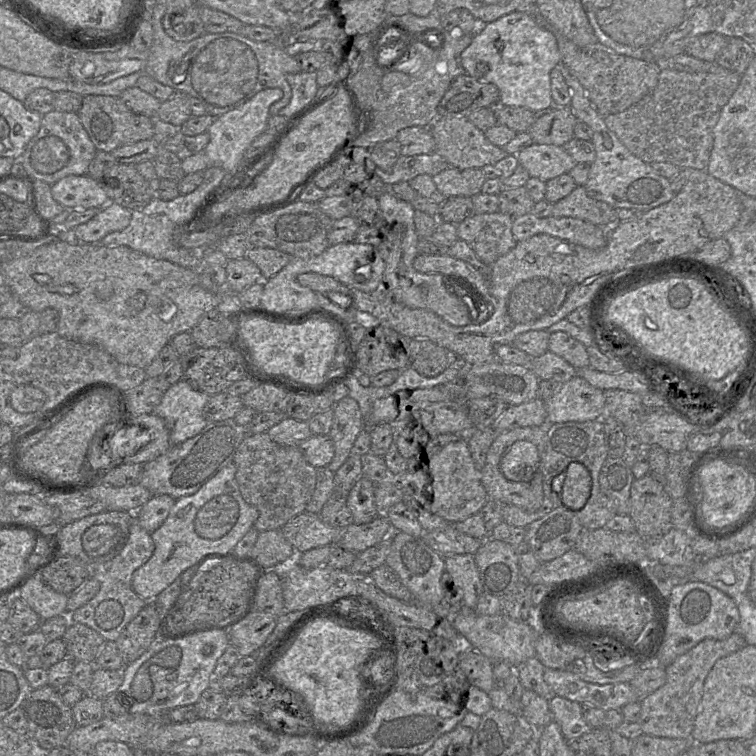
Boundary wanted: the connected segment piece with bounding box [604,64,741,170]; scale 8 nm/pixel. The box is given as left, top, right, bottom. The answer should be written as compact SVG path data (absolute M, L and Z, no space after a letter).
M714 64L707 72L686 72L661 67L656 87L626 110L604 117L606 126L638 158L651 164L669 162L679 168L705 170L713 147L713 128L722 108L737 89L741 75Z

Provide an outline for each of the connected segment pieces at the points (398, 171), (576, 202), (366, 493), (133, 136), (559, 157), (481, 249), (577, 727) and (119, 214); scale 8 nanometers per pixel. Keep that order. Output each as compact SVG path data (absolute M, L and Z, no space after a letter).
M438 153L401 155L389 170L382 170L368 156L364 161L367 173L376 173L385 184L410 182L416 176L434 176L449 167L449 163Z
M577 185L569 195L553 204L552 216L577 218L601 227L618 222L617 209L590 197L582 185Z
M362 475L350 490L345 503L355 524L369 523L380 515L375 503L375 484Z
M83 96L78 111L80 121L98 151L111 152L114 149L154 138L154 128L150 117L134 113L120 96Z
M533 143L520 151L517 157L530 177L542 181L568 173L578 163L563 146L555 144Z
M501 212L473 213L456 224L458 238L464 240L487 266L517 244L512 233L514 217Z
M556 695L550 696L548 702L553 719L568 742L575 741L592 730L582 716L580 703Z
M108 202L89 221L76 226L71 232L64 233L81 243L99 243L107 234L125 229L131 216L131 210L115 202Z

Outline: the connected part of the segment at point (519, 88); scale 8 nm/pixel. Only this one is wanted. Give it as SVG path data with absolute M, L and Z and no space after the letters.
M512 12L490 22L479 25L472 42L461 54L461 63L465 73L479 81L494 84L499 90L499 99L505 106L524 107L542 113L554 104L551 96L550 74L552 69L561 62L556 35L532 16L524 12Z

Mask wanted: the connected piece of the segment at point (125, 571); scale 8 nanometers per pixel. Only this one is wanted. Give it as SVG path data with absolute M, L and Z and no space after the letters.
M134 514L127 540L112 559L89 565L89 577L94 577L100 584L97 594L86 604L68 615L73 623L80 623L94 630L103 641L115 642L126 625L145 607L147 601L140 598L132 588L132 575L152 555L154 543L151 533L146 531L137 521Z

